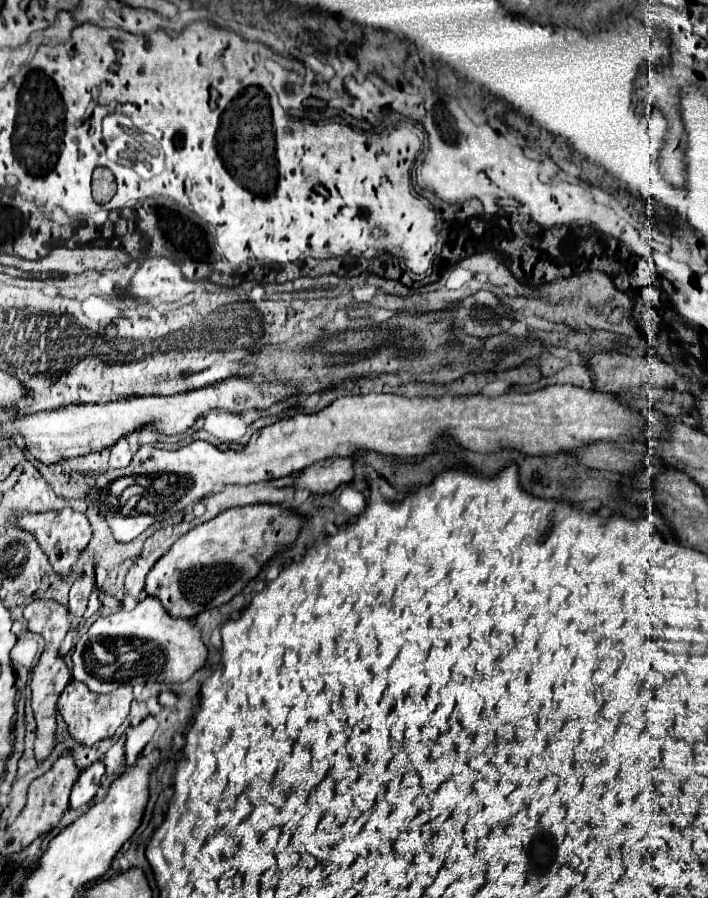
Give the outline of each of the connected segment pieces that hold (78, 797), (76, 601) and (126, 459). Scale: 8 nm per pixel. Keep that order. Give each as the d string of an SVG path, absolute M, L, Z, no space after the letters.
M100 761L92 763L90 767L86 767L80 773L80 777L72 789L72 795L70 795L70 809L78 809L92 801L92 797L96 795L98 787L100 787L102 775L104 775L104 765Z
M80 577L80 579L72 585L68 607L70 607L70 613L72 613L76 619L82 619L84 607L86 607L86 603L88 603L88 595L90 595L92 589L94 589L94 583L92 583L88 577Z
M126 433L122 435L122 439L118 439L118 443L110 449L109 466L114 468L126 467L132 460L132 453L130 453L130 439L132 433Z

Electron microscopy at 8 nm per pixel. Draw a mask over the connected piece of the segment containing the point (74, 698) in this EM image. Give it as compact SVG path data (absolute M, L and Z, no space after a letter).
M70 681L58 699L58 713L66 721L68 731L74 735L74 739L78 739L84 745L92 745L102 739L108 739L116 733L116 729L128 717L130 701L132 701L132 687L124 685L116 691L112 691L110 695L94 695L84 683Z

